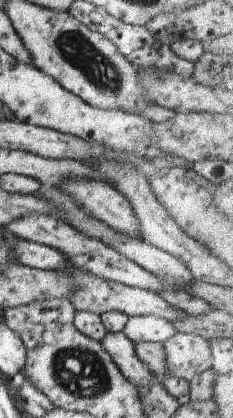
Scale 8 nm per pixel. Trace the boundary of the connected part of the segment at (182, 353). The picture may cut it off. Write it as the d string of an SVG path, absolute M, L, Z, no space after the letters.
M178 331L165 340L163 346L172 377L190 382L205 371L212 371L214 360L209 338Z

